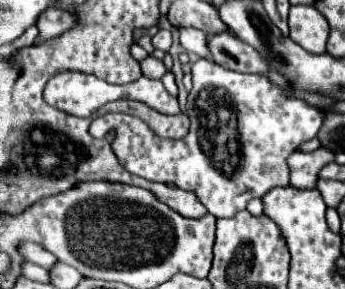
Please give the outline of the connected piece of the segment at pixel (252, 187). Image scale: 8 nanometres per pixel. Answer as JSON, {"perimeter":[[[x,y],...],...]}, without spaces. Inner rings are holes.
{"perimeter":[[[201,58],[199,62],[195,62],[191,74],[193,74],[193,90],[189,92],[187,102],[191,102],[193,122],[189,134],[183,140],[161,138],[141,118],[131,114],[113,114],[113,112],[95,118],[89,126],[89,134],[93,138],[103,138],[109,130],[115,130],[117,136],[113,140],[113,152],[125,170],[153,182],[175,184],[181,190],[189,190],[207,206],[207,210],[213,216],[231,218],[235,216],[235,212],[243,210],[249,204],[249,200],[265,196],[267,190],[277,186],[281,188],[289,186],[287,156],[295,152],[295,148],[307,138],[315,138],[323,122],[323,112],[305,104],[303,100],[285,96],[265,76],[231,72],[213,64],[211,60]],[[129,128],[139,128],[139,134],[135,132],[135,140],[129,138],[133,134],[129,132]]]}

